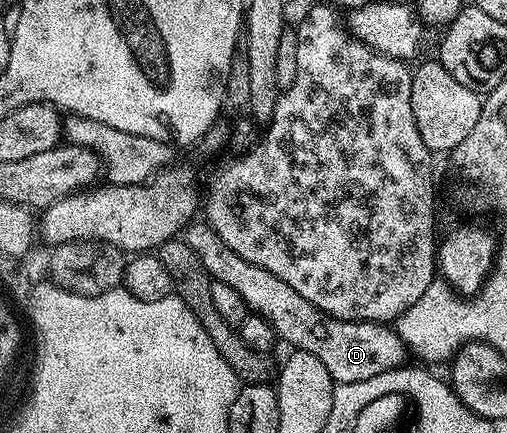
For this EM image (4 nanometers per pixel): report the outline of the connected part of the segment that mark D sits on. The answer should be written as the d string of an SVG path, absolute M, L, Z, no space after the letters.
M208 221L190 222L183 231L183 237L191 252L203 260L203 268L212 281L228 284L234 292L239 292L250 311L271 324L282 343L286 342L293 350L311 352L311 356L319 359L323 368L331 372L334 383L355 384L355 380L367 380L370 376L379 376L379 372L406 365L406 344L392 325L384 322L348 322L323 312L311 304L311 300L303 300L291 284L283 284L279 276L267 272L267 268L259 268L259 264L243 260L243 256L231 249L219 232L209 227Z

